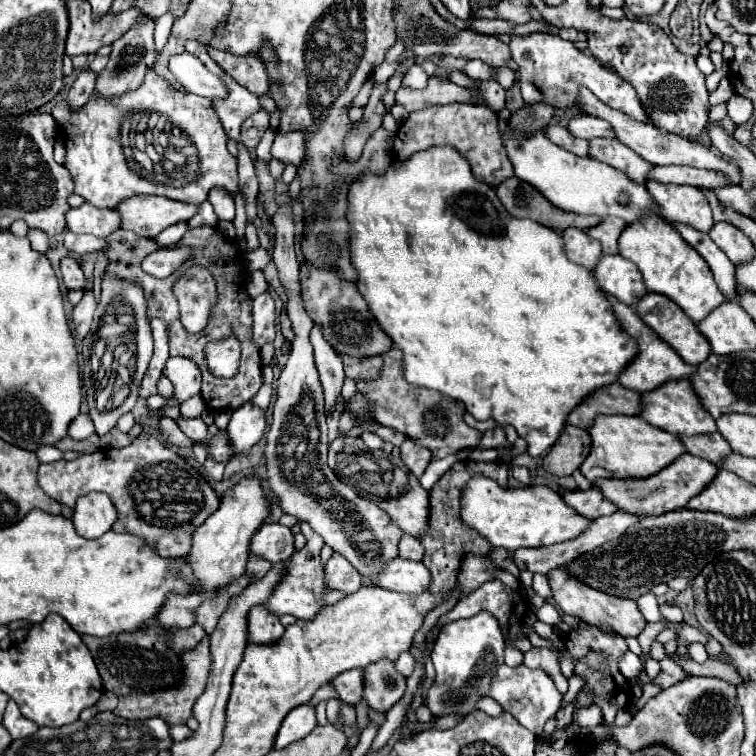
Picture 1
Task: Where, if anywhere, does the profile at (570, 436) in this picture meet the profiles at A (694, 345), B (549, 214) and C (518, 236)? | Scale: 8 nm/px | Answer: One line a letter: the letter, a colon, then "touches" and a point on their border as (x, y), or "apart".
A: apart
B: apart
C: touches (555, 440)

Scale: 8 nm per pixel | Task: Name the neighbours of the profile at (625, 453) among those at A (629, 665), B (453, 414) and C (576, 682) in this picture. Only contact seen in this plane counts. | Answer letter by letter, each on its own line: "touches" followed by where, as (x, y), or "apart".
A: apart
B: apart
C: apart

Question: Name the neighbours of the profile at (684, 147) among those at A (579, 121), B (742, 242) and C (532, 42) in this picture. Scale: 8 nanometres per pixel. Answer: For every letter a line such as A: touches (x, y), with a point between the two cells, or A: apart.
A: touches (599, 118)
B: apart
C: touches (606, 104)

